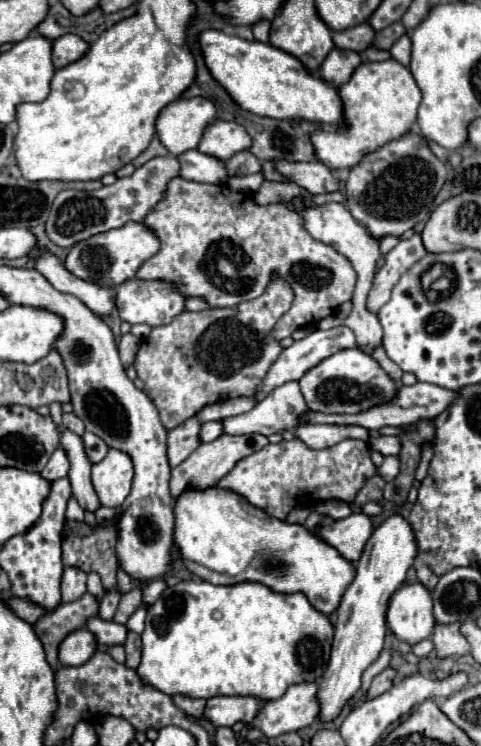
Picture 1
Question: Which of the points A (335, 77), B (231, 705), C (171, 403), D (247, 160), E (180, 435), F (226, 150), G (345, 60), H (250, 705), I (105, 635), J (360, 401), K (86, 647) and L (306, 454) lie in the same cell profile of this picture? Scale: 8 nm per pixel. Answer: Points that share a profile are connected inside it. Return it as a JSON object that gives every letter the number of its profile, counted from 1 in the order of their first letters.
{"A":1,"B":2,"C":3,"D":4,"E":5,"F":6,"G":1,"H":2,"I":7,"J":8,"K":9,"L":10}

